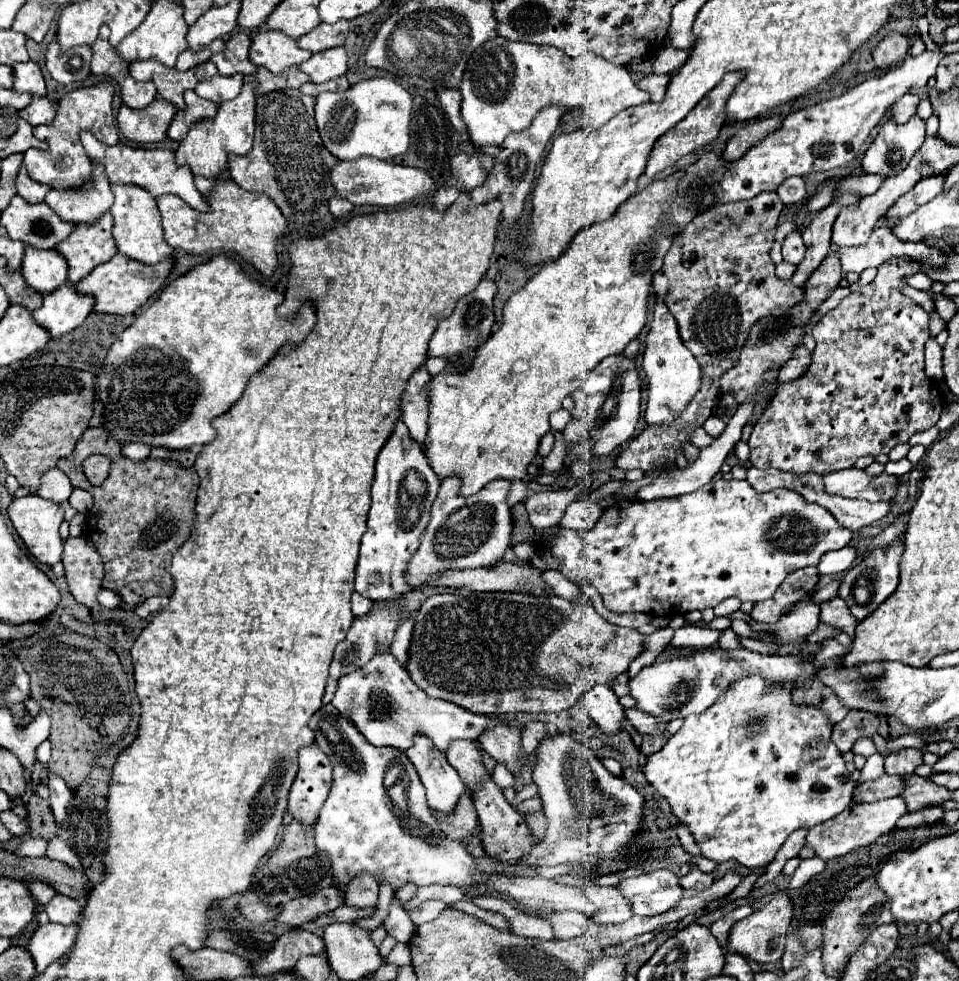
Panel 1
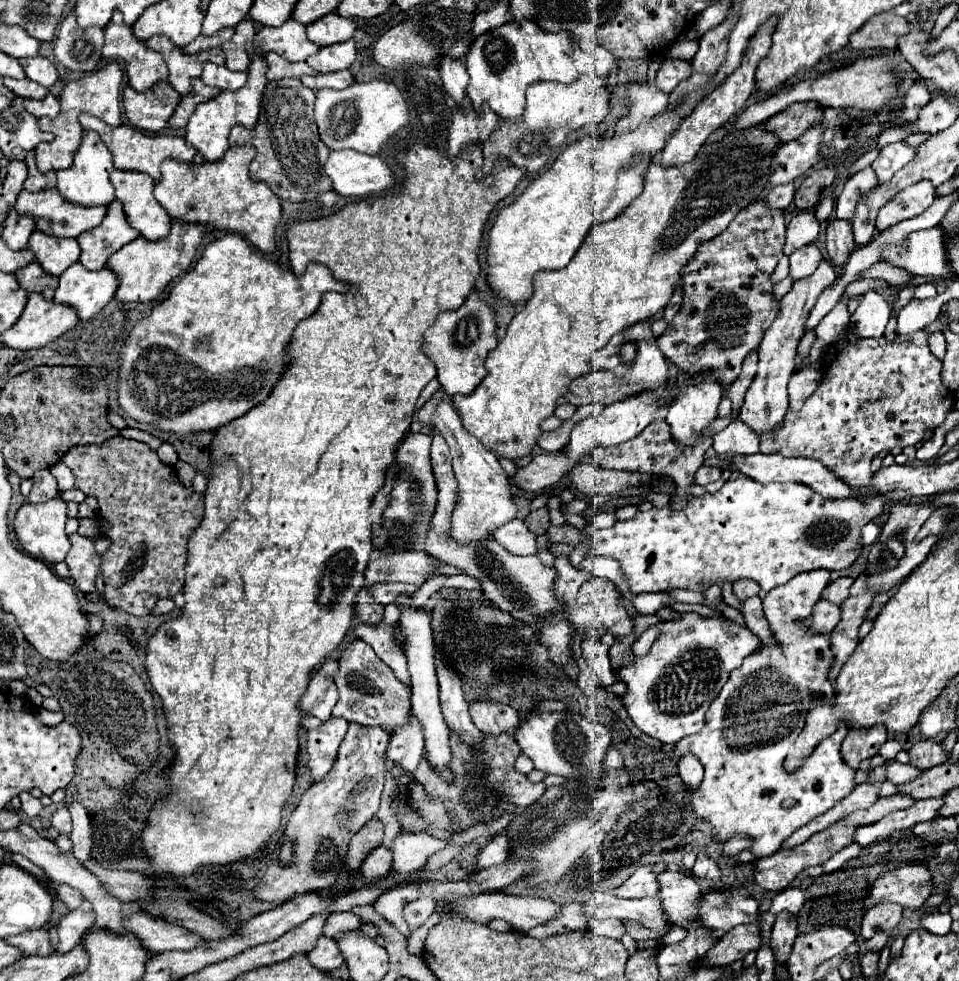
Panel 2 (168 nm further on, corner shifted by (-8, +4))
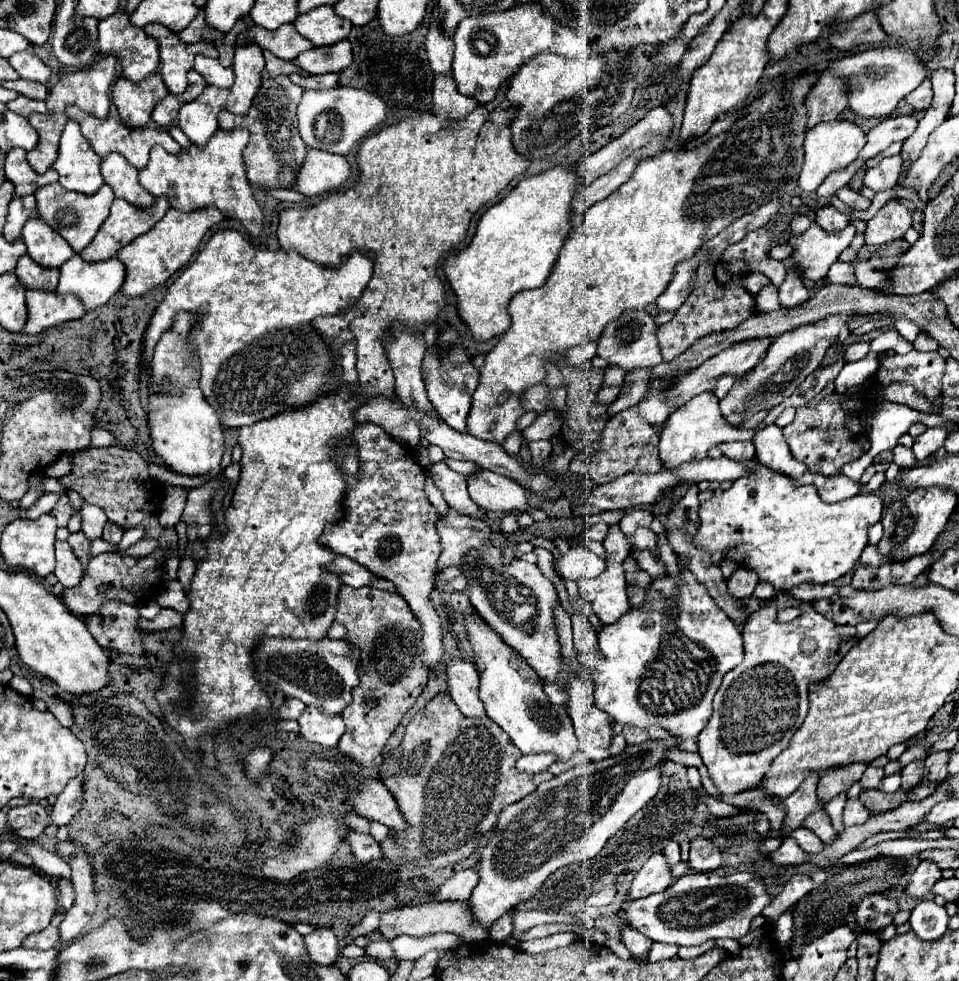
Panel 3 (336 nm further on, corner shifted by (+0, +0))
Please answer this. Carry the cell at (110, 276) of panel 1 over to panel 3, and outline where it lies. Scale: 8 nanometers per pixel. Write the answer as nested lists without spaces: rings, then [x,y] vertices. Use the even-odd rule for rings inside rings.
[[[203,207],[203,209],[195,209],[193,213],[181,213],[177,209],[169,209],[165,217],[151,231],[139,235],[117,253],[117,257],[127,267],[127,277],[121,291],[127,297],[139,297],[151,291],[153,287],[163,285],[175,271],[179,271],[183,265],[189,263],[205,233],[221,219],[223,213],[219,213],[217,207]]]

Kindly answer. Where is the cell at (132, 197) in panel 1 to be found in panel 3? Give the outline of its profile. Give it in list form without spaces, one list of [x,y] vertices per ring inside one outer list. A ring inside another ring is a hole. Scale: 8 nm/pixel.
[[[109,153],[101,161],[101,175],[105,183],[115,191],[115,197],[121,197],[143,209],[155,203],[153,195],[147,193],[145,187],[137,181],[137,169],[119,153]]]

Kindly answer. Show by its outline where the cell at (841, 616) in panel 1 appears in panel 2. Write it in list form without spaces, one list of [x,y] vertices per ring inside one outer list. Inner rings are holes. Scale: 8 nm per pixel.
[[[841,577],[833,583],[829,583],[825,589],[823,589],[823,599],[827,599],[829,603],[833,605],[841,605],[847,597],[849,597],[849,589],[853,585],[853,579],[851,577]]]

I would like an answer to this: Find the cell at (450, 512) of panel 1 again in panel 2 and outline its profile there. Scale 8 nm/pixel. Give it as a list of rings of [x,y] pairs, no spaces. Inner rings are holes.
[[[449,401],[439,403],[433,423],[437,425],[437,429],[441,429],[443,437],[447,439],[447,445],[453,455],[453,473],[459,483],[457,503],[451,515],[451,539],[455,539],[461,545],[469,545],[493,537],[493,533],[501,525],[513,521],[517,515],[517,505],[511,495],[509,475],[499,465],[497,457],[489,453],[473,435],[469,435],[463,429],[457,411],[449,405]]]

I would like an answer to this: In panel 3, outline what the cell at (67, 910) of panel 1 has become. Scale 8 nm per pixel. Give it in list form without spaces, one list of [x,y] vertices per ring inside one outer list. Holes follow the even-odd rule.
[[[61,879],[59,881],[59,903],[61,903],[61,907],[67,911],[67,909],[71,909],[73,901],[75,901],[75,893],[73,893],[71,881],[69,879]]]

